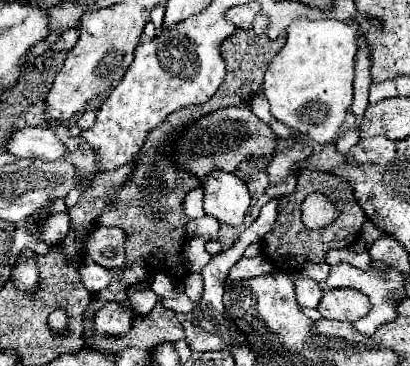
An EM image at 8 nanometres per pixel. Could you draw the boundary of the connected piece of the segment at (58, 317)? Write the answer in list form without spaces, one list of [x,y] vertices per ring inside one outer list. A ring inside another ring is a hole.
[[[53,311],[49,317],[49,325],[55,333],[65,333],[67,331],[67,313],[65,311]]]

